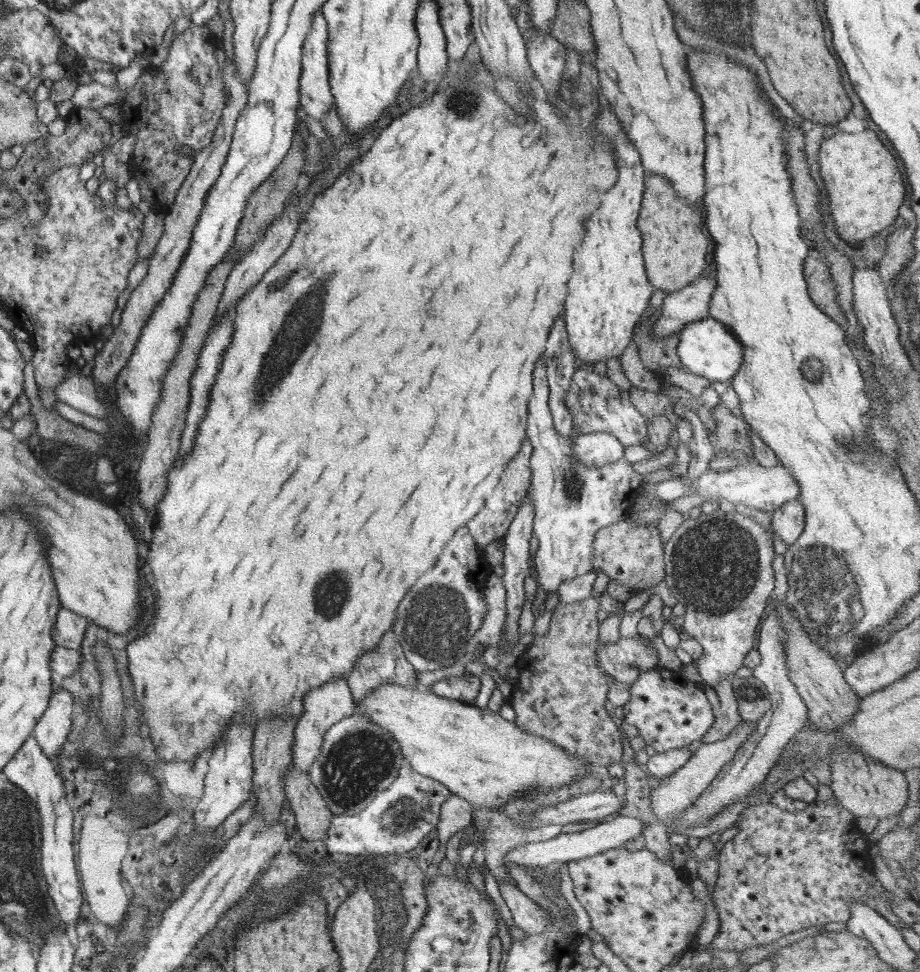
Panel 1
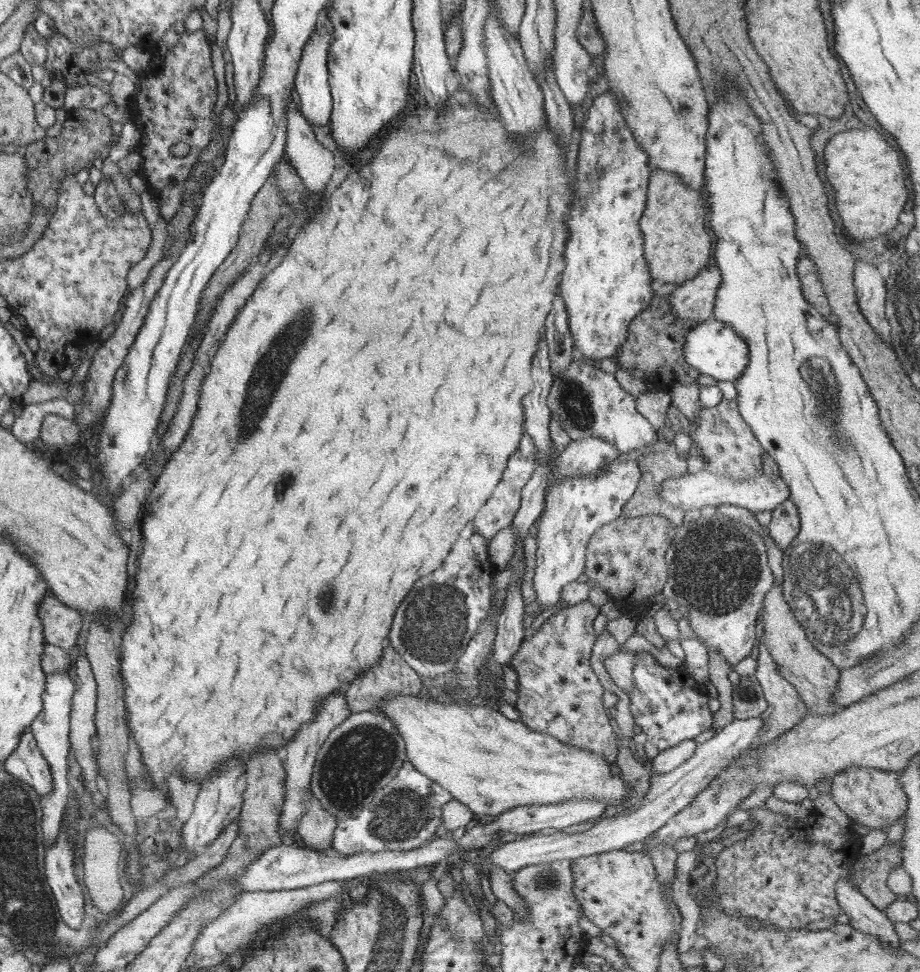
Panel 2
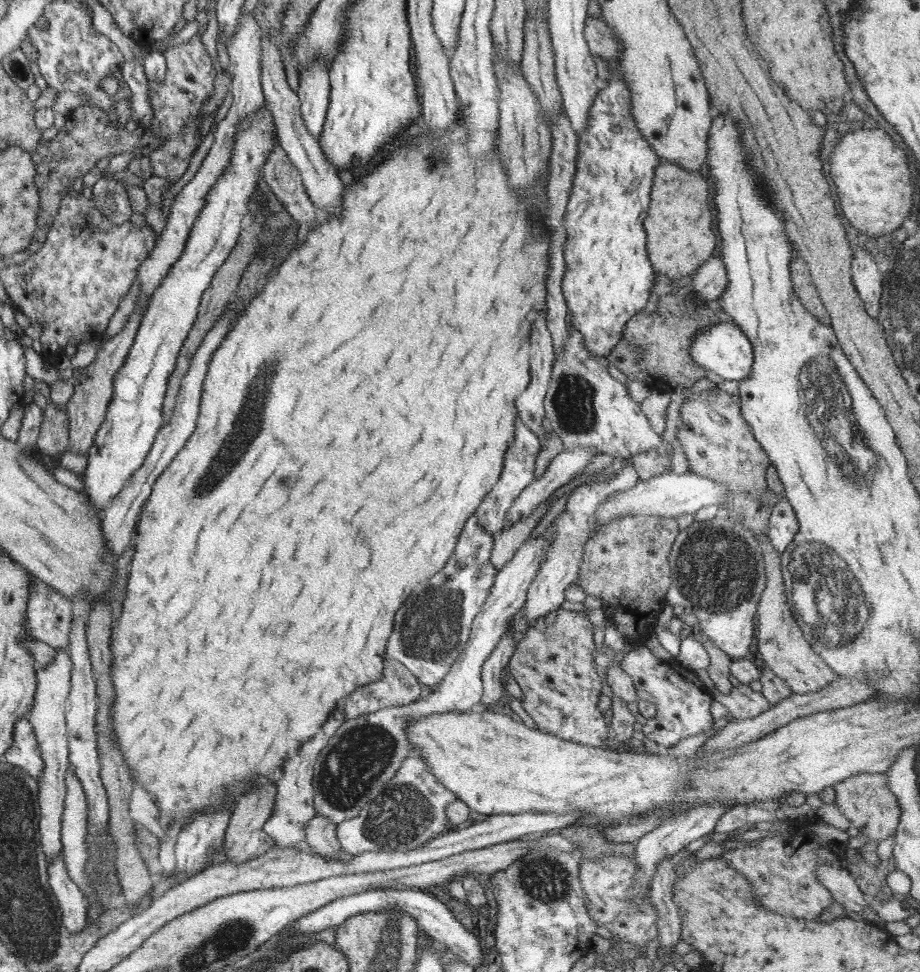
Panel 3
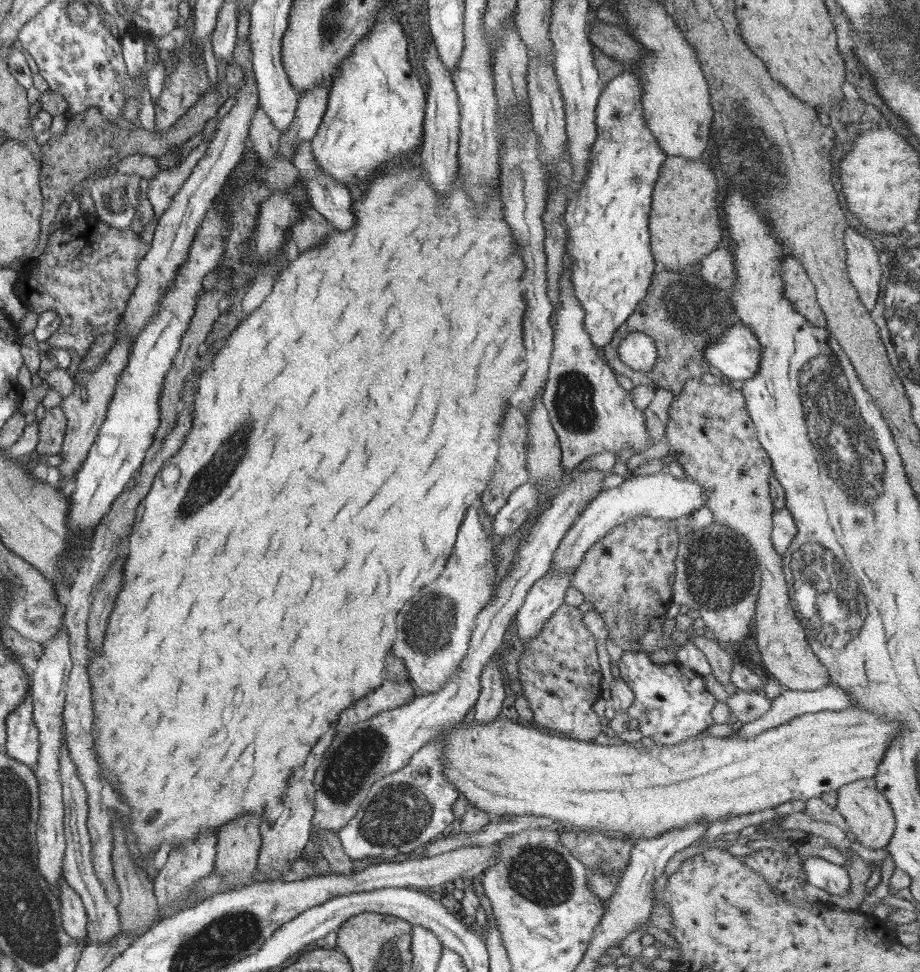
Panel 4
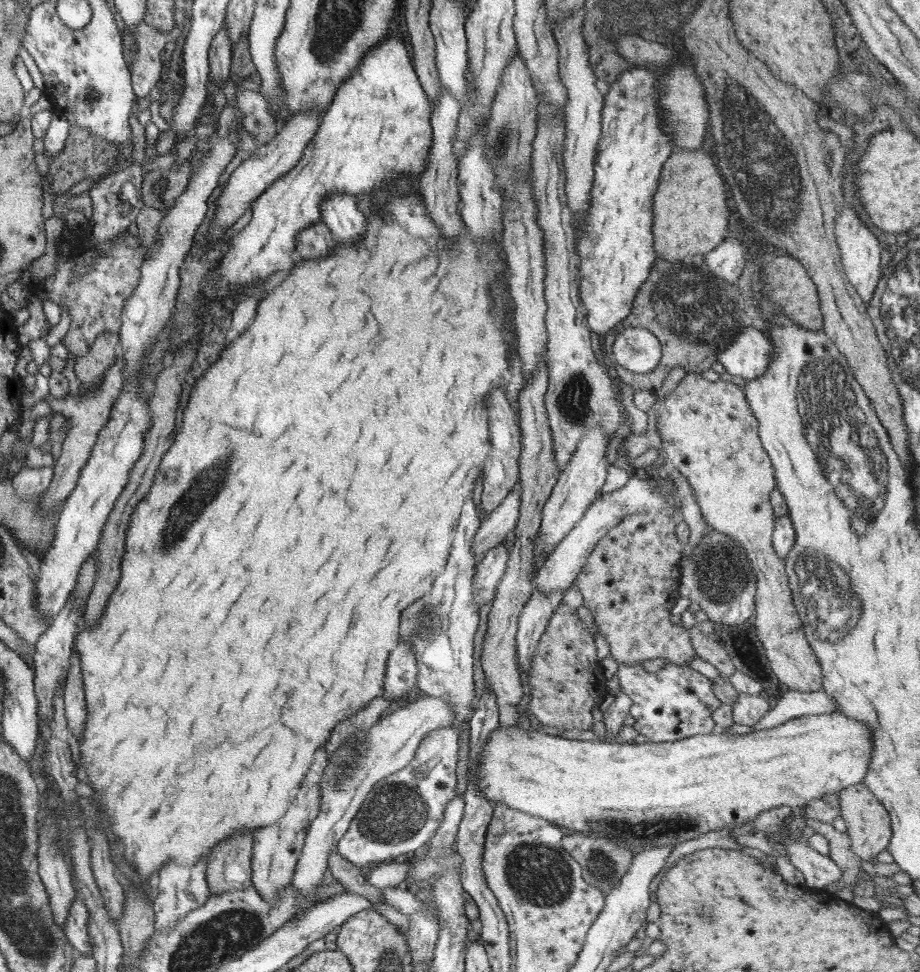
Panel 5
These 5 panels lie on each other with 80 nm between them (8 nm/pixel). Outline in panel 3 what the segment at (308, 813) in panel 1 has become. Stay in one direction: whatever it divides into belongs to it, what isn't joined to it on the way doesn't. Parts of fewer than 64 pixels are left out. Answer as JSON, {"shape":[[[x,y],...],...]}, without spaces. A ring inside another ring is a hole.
{"shape":[[[315,814],[306,822],[304,831],[306,833],[303,841],[313,852],[333,860],[345,857],[336,837],[336,825],[324,816]]]}

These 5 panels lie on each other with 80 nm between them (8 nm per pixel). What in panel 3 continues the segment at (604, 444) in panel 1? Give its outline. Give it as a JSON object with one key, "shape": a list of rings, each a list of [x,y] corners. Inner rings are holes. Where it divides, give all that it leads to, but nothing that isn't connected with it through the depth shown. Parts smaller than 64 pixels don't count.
{"shape":[[[574,448],[557,453],[548,462],[547,470],[541,473],[537,480],[529,482],[519,491],[519,496],[513,500],[511,508],[507,510],[507,520],[503,527],[507,528],[527,518],[553,491],[567,484],[575,474],[581,472],[592,456],[601,453],[603,452],[600,450],[590,450],[590,448]]]}

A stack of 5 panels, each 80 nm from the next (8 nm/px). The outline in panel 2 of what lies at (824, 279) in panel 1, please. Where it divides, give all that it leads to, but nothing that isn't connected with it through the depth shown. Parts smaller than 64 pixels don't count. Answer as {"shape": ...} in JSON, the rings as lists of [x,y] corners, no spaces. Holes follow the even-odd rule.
{"shape":[[[801,256],[797,259],[795,272],[800,282],[801,294],[810,306],[816,310],[829,324],[836,324],[836,316],[830,311],[827,299],[825,298],[823,287],[817,273],[813,260],[807,260],[807,257]]]}

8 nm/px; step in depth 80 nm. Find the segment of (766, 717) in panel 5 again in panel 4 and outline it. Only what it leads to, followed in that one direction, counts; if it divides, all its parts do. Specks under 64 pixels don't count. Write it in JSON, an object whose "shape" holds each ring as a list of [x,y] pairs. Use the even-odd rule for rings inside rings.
{"shape":[[[830,682],[814,691],[785,689],[770,702],[770,707],[759,718],[742,723],[736,734],[727,737],[752,737],[805,713],[838,711],[847,706],[851,706],[848,694]]]}

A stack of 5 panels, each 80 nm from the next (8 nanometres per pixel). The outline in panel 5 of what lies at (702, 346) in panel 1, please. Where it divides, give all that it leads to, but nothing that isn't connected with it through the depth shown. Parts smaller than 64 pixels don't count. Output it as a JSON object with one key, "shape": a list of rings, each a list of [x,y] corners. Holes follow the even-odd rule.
{"shape":[[[748,323],[716,354],[716,360],[725,372],[740,376],[746,382],[761,376],[772,361],[774,346],[766,334]]]}

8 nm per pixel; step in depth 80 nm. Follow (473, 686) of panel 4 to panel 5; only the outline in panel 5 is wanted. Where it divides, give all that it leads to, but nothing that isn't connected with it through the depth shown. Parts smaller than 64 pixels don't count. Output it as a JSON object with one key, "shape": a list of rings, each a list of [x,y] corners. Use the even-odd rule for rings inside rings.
{"shape":[[[589,427],[578,440],[576,450],[573,451],[572,458],[566,464],[567,467],[560,470],[557,483],[542,507],[540,527],[536,534],[537,543],[532,543],[534,576],[547,555],[554,550],[555,545],[571,531],[585,513],[587,506],[595,500],[607,474],[608,464],[605,451],[609,445],[608,438],[601,427]],[[436,696],[410,698],[407,705],[393,707],[390,714],[379,717],[369,728],[356,729],[349,737],[347,746],[337,748],[333,756],[327,758],[329,764],[323,769],[319,786],[320,801],[318,813],[310,822],[296,867],[290,882],[296,894],[302,898],[291,917],[298,918],[314,905],[312,892],[321,884],[332,848],[349,828],[351,819],[357,814],[362,800],[368,795],[378,780],[401,770],[413,756],[420,740],[428,732],[451,726],[455,706]]]}

